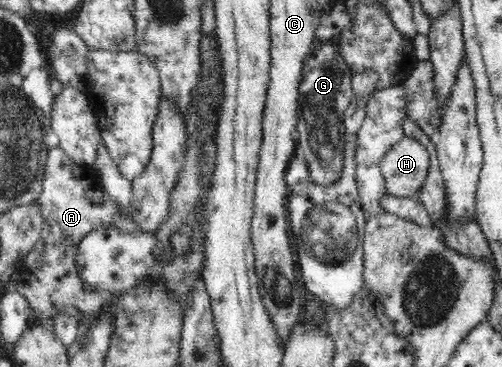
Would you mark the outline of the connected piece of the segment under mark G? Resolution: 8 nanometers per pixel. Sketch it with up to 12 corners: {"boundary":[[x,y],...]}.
{"boundary":[[339,35],[314,39],[298,89],[308,179],[344,169],[353,75]]}

